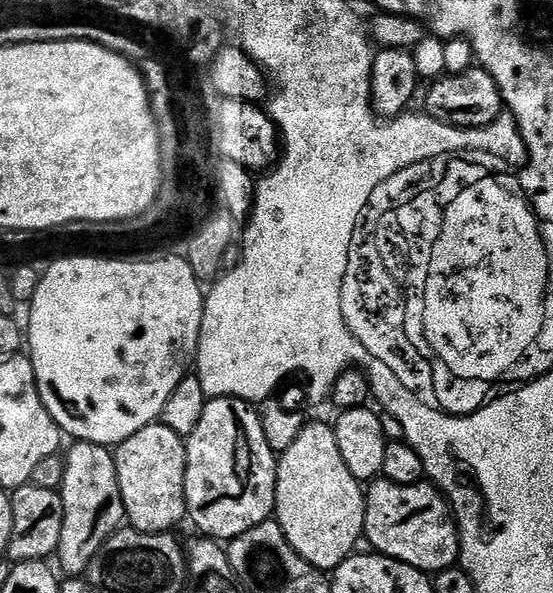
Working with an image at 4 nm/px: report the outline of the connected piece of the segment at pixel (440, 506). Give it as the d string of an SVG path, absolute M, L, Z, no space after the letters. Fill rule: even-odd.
M380 478L369 483L366 488L366 518L364 536L373 544L381 556L389 556L398 562L406 562L419 572L435 574L453 567L460 558L460 526L448 502L448 497L431 482L421 482L402 486Z

